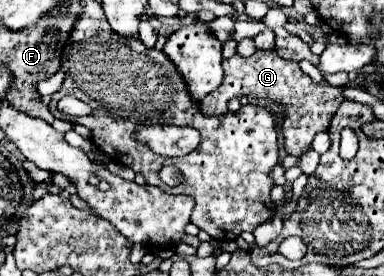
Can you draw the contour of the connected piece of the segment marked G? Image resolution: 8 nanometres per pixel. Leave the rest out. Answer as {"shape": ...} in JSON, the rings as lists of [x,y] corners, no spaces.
{"shape":[[[256,50],[248,58],[234,54],[232,58],[224,60],[222,66],[224,66],[224,80],[212,94],[208,94],[200,102],[200,112],[204,116],[226,114],[228,100],[240,98],[240,96],[272,100],[272,102],[284,106],[284,118],[280,124],[282,132],[284,132],[284,148],[286,148],[286,154],[292,154],[296,158],[300,158],[304,152],[310,150],[312,138],[318,132],[328,130],[334,112],[346,100],[344,88],[336,88],[336,86],[330,86],[324,82],[314,82],[310,76],[306,76],[300,70],[298,62],[280,58],[276,54],[276,50]]]}

